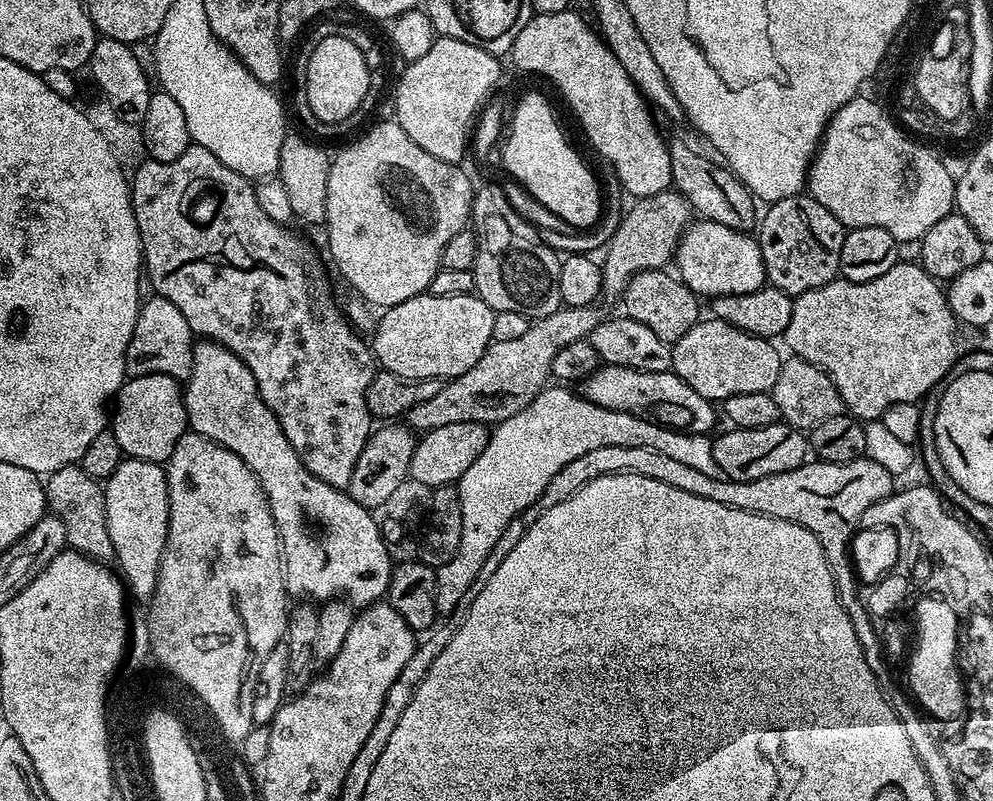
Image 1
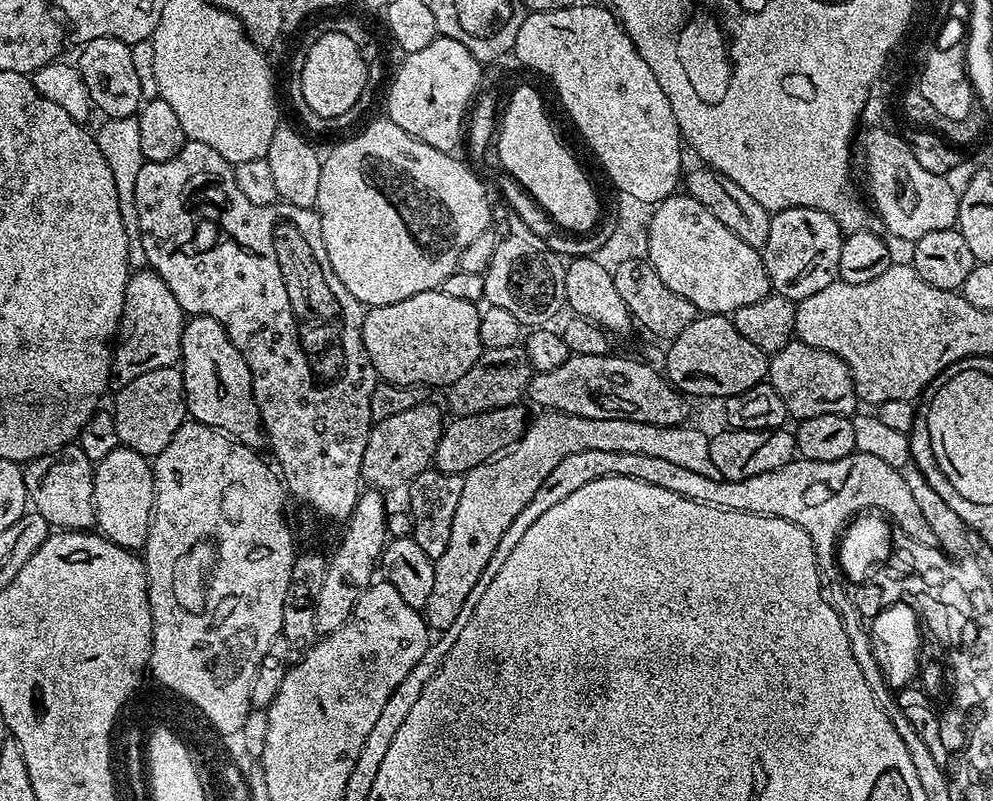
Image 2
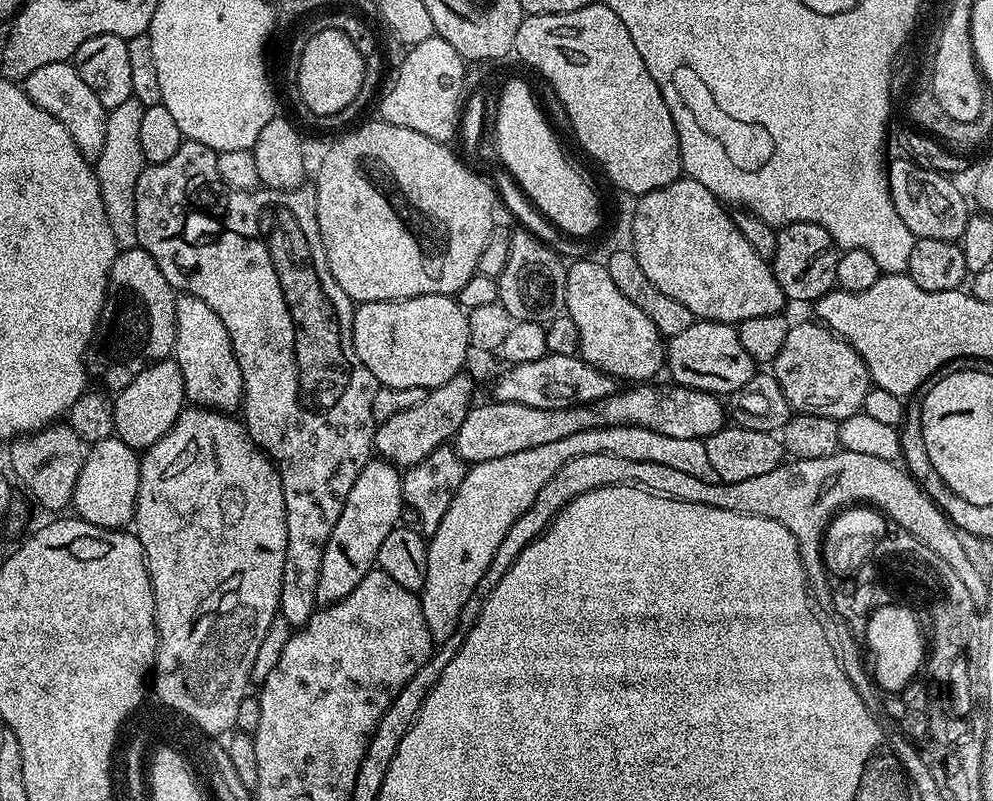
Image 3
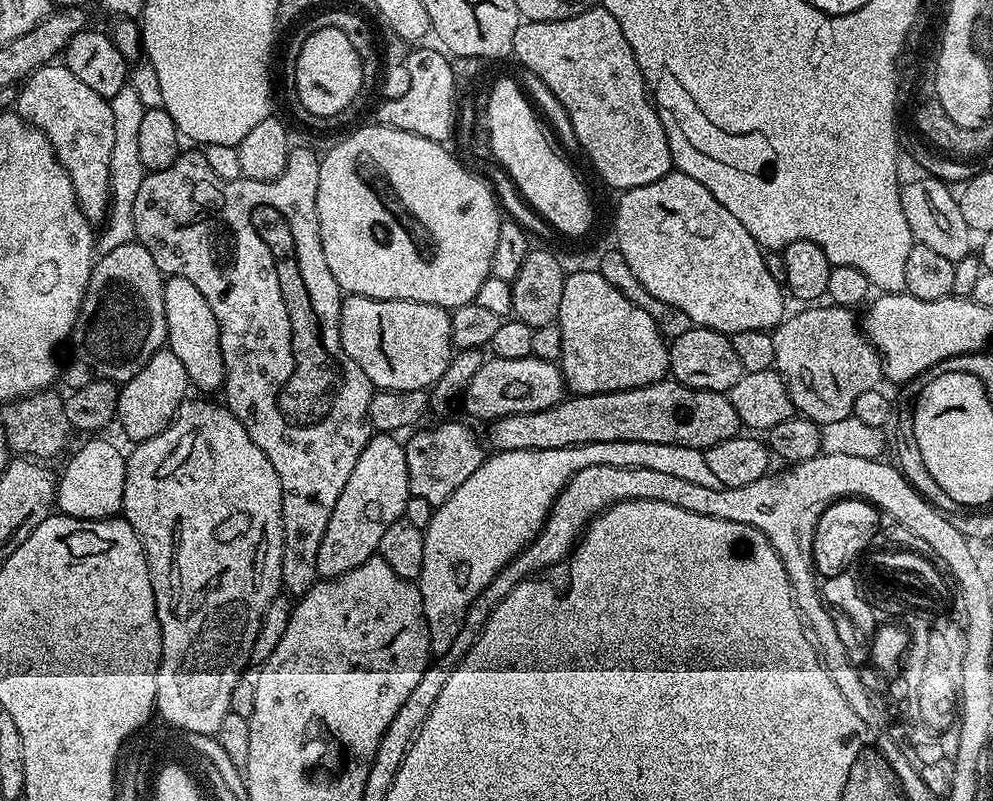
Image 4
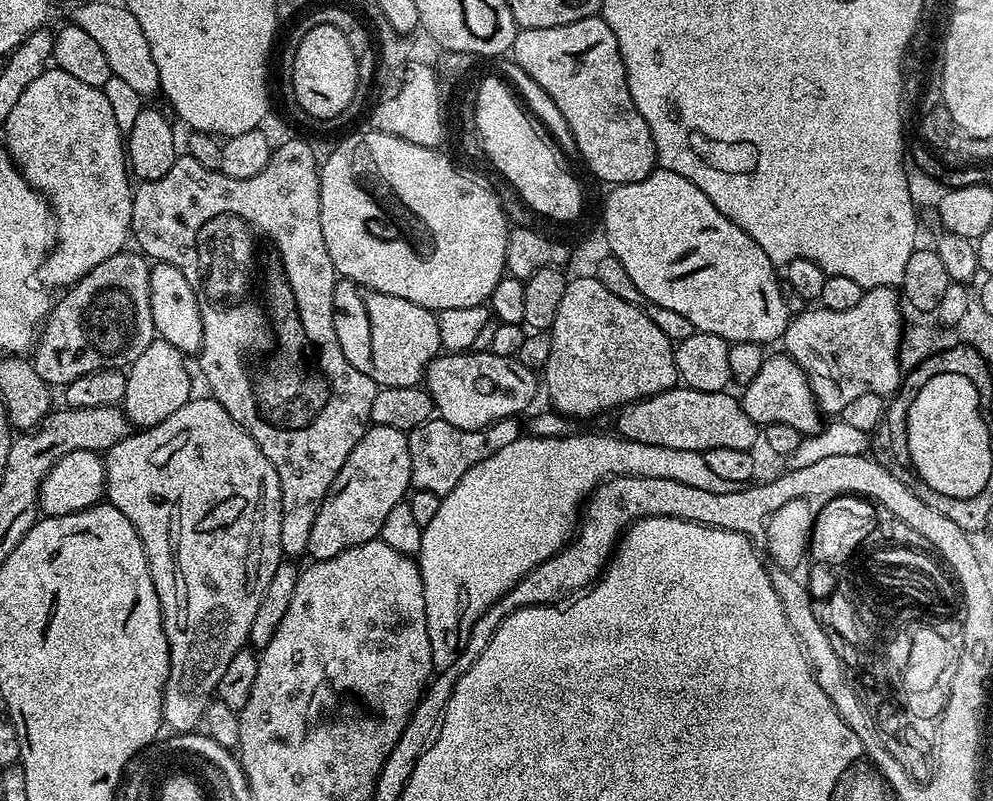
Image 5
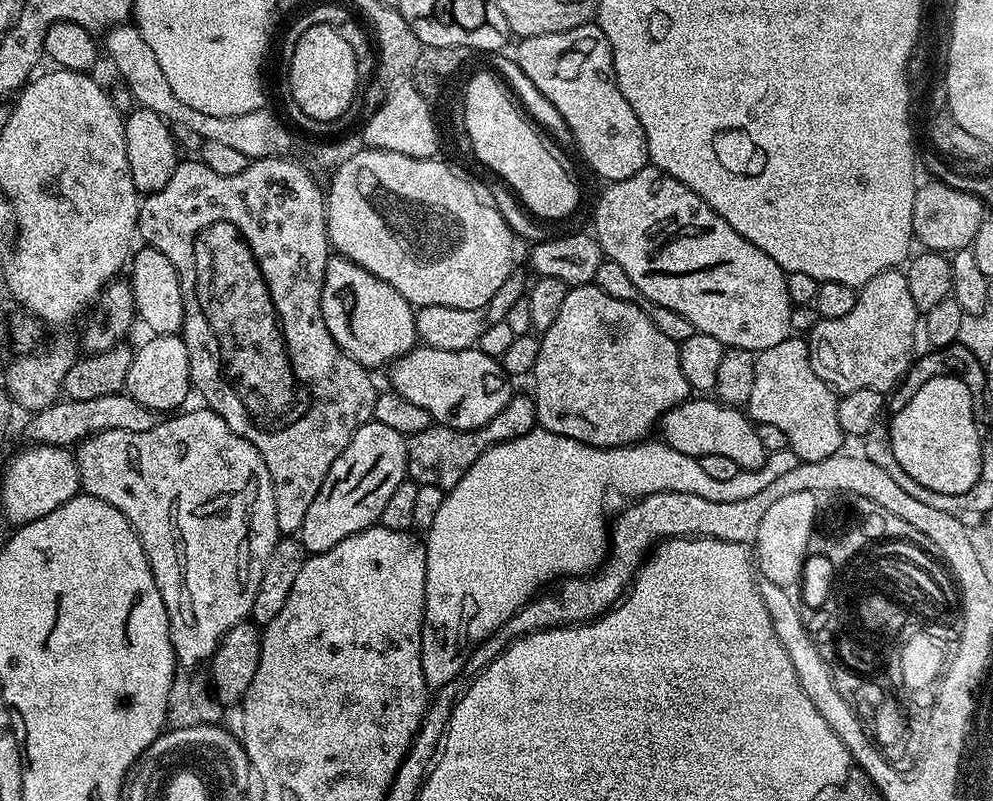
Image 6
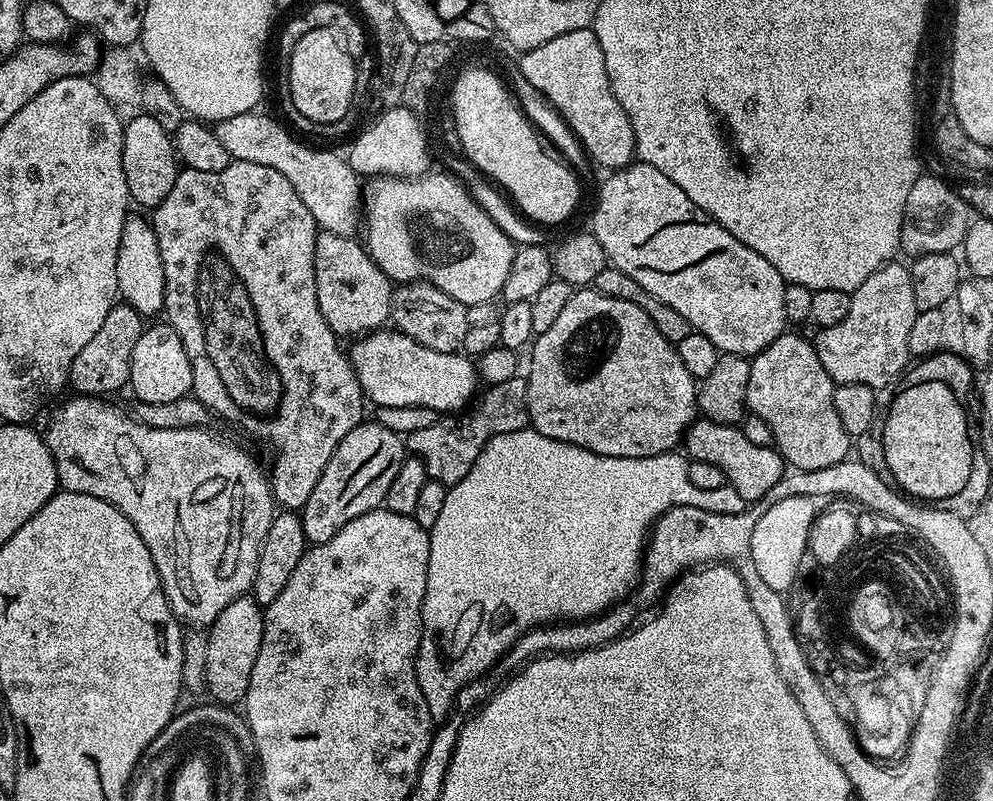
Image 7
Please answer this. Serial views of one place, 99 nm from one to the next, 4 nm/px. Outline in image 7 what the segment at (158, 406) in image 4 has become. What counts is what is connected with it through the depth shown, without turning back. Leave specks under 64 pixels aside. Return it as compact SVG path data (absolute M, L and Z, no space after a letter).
M167 322L145 327L142 338L138 338L138 346L134 346L134 358L130 362L130 392L142 404L161 404L174 402L174 398L182 398L192 392L192 367L186 354L186 346L182 346L182 338Z

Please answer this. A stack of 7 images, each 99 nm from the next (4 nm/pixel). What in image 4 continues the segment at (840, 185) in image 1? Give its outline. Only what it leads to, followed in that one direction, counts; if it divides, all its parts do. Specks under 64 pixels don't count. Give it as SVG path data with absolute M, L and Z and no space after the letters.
M929 176L922 178L909 185L907 183L901 189L903 213L910 225L912 237L917 243L930 246L931 250L937 251L952 263L961 261L962 258L971 255L974 236L962 215L960 201L945 181Z

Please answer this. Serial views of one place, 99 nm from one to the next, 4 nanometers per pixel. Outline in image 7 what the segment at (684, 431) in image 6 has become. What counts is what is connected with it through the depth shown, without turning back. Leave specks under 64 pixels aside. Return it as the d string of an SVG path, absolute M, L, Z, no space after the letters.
M697 418L688 427L682 441L688 447L687 455L692 460L710 462L722 470L725 481L731 484L745 502L761 500L778 481L786 475L786 461L775 447L758 446L746 438L743 427L734 424L719 424L713 420Z

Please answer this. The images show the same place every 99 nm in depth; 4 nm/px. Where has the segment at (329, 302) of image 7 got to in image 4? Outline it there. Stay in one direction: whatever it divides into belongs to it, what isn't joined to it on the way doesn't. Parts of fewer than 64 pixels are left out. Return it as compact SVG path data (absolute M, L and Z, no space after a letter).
M345 295L340 302L340 337L342 346L358 366L362 366L362 374L370 378L373 389L376 390L428 390L431 389L446 374L449 364L452 363L454 349L452 347L452 335L450 334L450 312L447 308L440 308L437 304L419 304L409 300L379 300L378 298L366 298L365 296Z

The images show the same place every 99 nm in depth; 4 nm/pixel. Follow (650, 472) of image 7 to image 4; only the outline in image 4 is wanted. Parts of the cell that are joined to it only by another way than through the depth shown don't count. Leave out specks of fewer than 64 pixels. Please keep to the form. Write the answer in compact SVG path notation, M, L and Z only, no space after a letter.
M594 442L558 450L510 450L489 455L482 462L482 466L478 466L478 470L474 470L474 474L470 474L470 478L466 478L466 482L462 482L462 486L458 486L458 490L454 490L450 498L446 498L446 502L438 505L432 513L430 526L423 529L424 557L418 587L422 594L422 606L433 653L450 650L450 642L454 642L466 618L466 610L470 610L474 598L478 598L478 594L482 594L482 590L490 586L498 570L506 567L539 534L544 519L548 517L552 504L568 479L578 474L578 470L586 470L586 466L598 464L659 470L665 474L678 474L678 478L686 478L698 486L721 487L716 475L710 471L701 449L666 446L662 442Z

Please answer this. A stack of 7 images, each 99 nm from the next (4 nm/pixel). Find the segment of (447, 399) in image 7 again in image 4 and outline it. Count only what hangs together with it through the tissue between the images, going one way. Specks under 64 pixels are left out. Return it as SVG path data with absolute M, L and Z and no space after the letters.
M530 355L526 358L485 359L484 365L464 388L462 401L470 415L483 422L491 422L510 414L546 410L565 396L566 385L559 363Z

